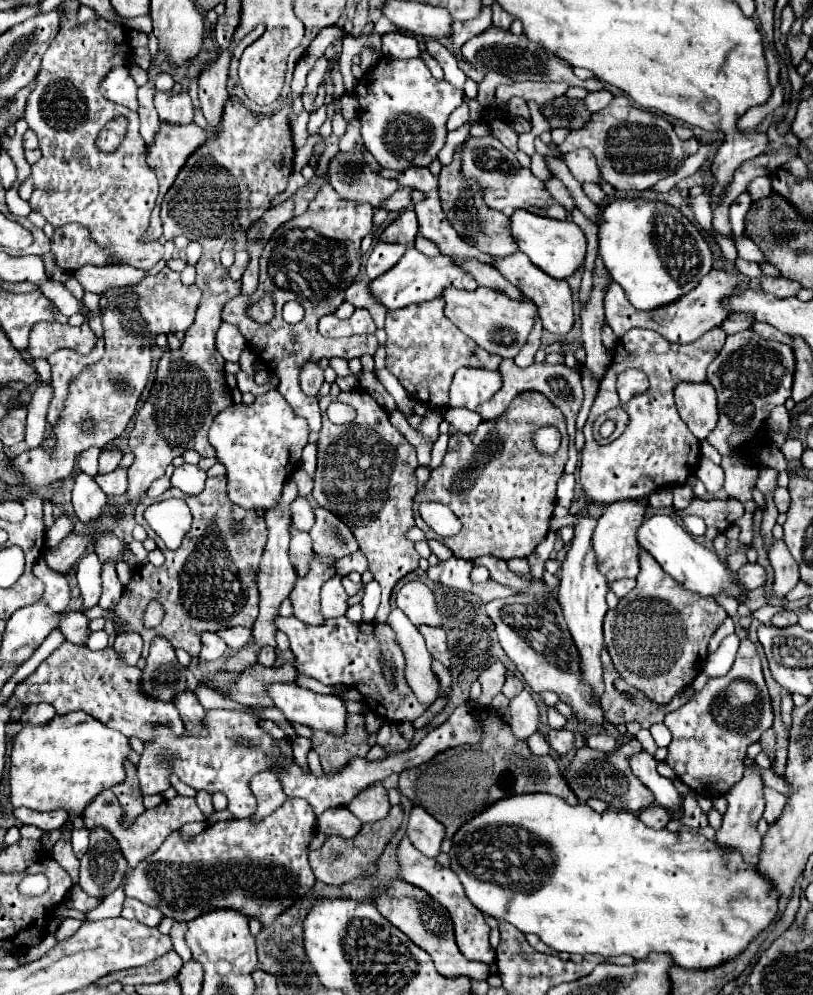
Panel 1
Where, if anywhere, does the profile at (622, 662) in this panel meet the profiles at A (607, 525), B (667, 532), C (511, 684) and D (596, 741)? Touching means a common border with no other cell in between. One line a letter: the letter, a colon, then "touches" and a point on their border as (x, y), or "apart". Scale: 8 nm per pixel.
A: touches (638, 563)
B: touches (671, 577)
C: apart
D: apart

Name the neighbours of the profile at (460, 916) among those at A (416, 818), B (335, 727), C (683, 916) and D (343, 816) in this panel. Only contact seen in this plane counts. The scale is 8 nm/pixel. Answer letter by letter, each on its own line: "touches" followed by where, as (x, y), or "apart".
A: touches (418, 849)
B: apart
C: touches (465, 893)
D: apart

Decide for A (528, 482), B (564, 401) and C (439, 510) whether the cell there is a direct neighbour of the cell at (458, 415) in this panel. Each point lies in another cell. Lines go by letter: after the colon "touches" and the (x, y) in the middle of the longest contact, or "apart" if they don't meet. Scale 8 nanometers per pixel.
A: touches (470, 432)
B: touches (479, 414)
C: apart

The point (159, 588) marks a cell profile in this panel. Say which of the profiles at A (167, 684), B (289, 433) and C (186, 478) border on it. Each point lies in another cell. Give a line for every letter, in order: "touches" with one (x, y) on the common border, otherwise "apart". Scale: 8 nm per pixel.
A: touches (160, 637)
B: touches (231, 501)
C: touches (202, 490)

